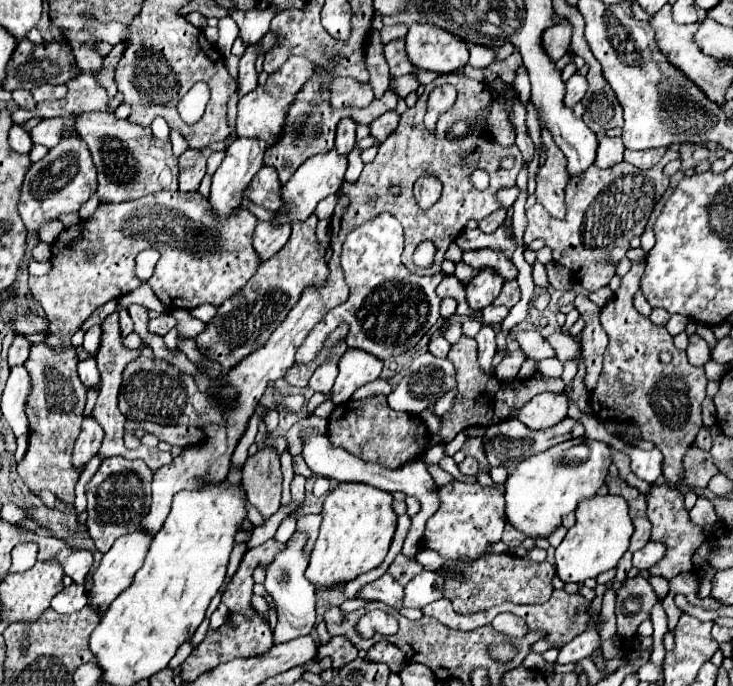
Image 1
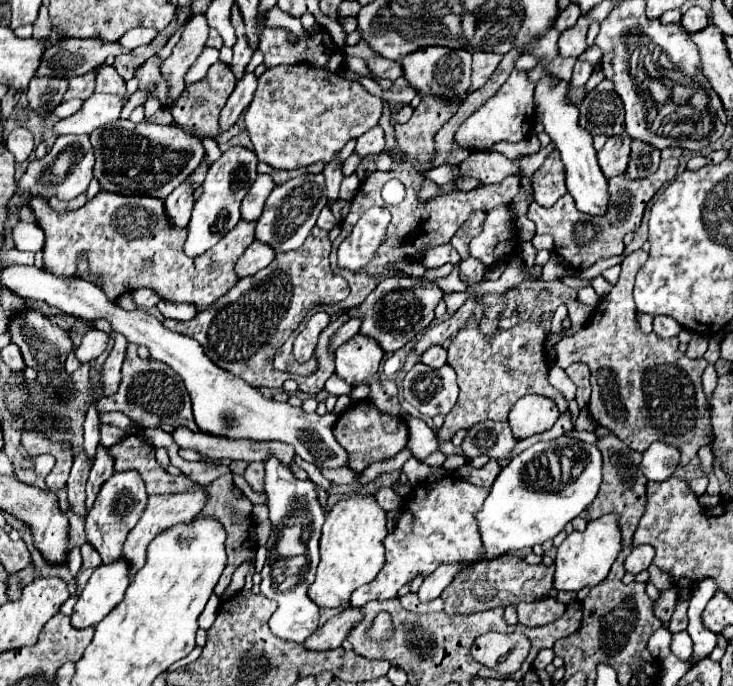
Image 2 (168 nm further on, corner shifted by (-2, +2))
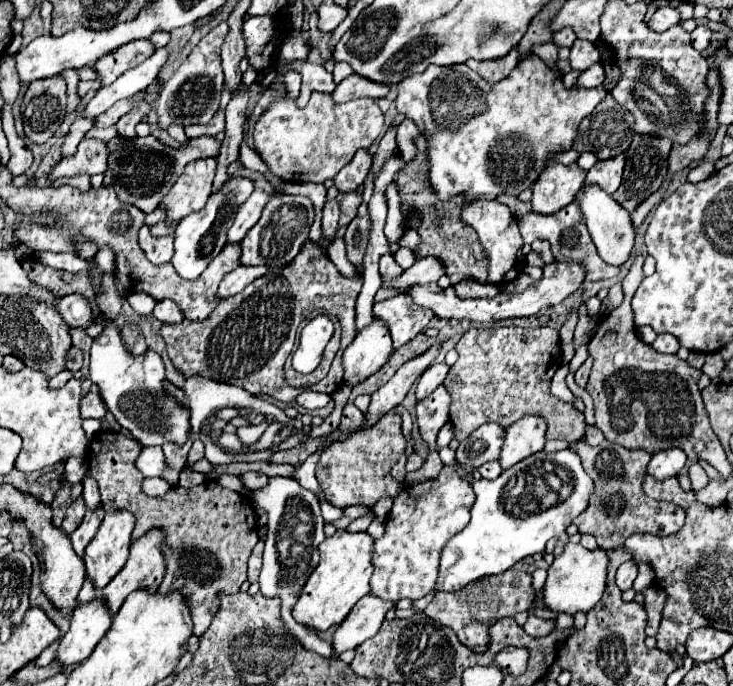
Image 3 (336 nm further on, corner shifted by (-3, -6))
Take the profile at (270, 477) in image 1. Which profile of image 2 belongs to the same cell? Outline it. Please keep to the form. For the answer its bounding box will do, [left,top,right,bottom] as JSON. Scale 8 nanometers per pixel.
[245,463,265,493]

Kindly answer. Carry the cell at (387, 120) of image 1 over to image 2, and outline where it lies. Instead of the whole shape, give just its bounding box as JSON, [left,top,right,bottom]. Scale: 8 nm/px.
[355,125,385,159]

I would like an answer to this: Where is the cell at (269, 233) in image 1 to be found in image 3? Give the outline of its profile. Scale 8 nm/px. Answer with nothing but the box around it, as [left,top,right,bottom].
[218,265,268,299]

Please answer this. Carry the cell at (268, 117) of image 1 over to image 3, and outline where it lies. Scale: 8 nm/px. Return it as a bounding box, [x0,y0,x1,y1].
[254,91,384,183]

